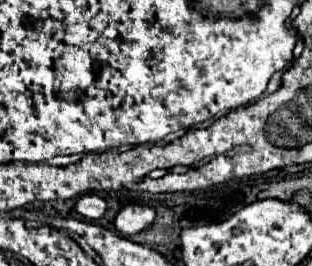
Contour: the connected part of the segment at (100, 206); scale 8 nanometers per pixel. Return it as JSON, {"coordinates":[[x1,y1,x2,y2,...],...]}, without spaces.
{"coordinates":[[89,193,89,195,83,195,77,199,75,203,75,211,87,219,101,219,103,213,107,209,107,203,103,197,95,195,95,193]]}

